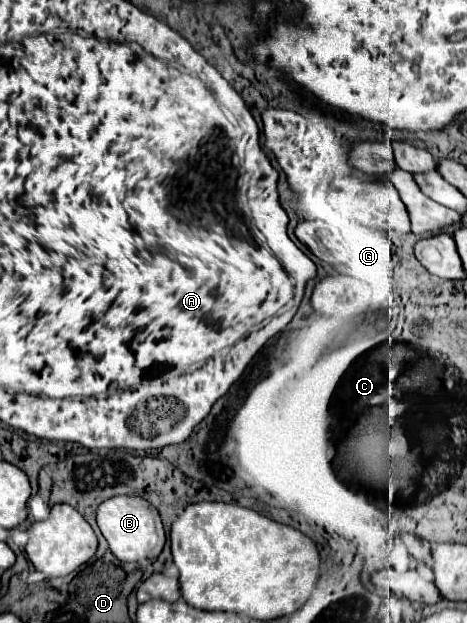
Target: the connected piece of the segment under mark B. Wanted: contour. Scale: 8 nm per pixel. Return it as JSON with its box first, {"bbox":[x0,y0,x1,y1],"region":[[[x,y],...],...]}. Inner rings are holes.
{"bbox":[97,495,165,563],"region":[[[119,495],[111,497],[109,501],[103,501],[97,509],[97,525],[103,537],[107,539],[111,553],[117,555],[123,563],[159,557],[159,553],[165,547],[165,529],[161,525],[161,517],[157,509],[143,497]]]}

